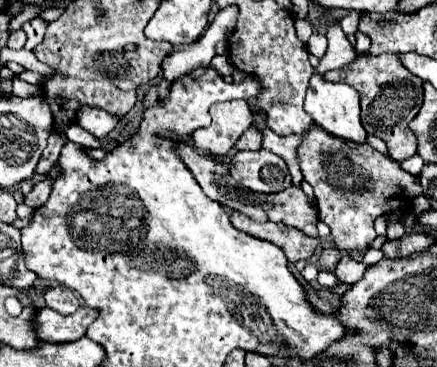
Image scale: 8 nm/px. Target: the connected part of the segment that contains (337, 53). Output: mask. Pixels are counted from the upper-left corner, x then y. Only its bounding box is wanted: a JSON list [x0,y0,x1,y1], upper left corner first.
[314,21,356,73]

